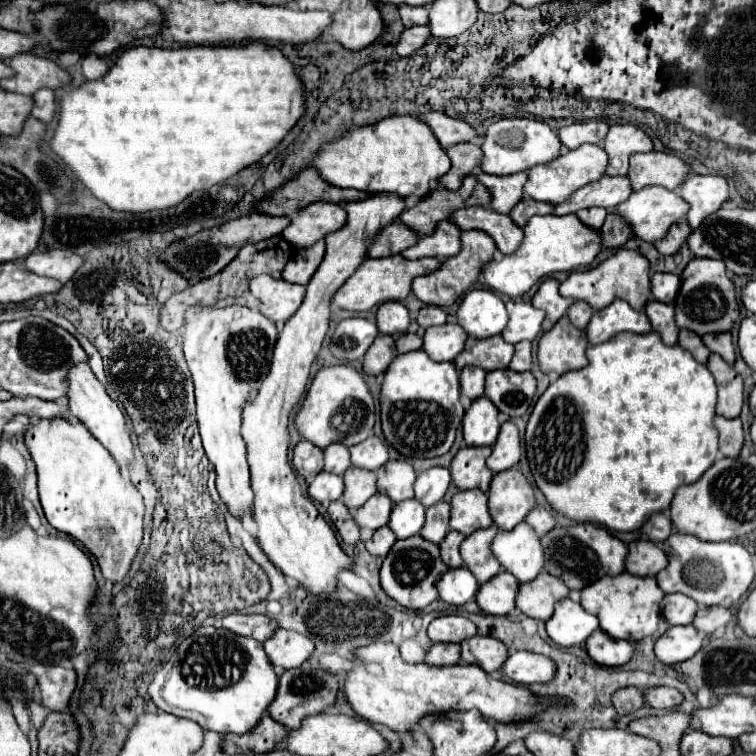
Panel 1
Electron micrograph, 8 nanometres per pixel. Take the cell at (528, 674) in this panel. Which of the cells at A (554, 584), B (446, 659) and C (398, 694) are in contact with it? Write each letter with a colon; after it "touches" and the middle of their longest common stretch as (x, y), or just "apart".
A: apart
B: apart
C: touches (512, 682)

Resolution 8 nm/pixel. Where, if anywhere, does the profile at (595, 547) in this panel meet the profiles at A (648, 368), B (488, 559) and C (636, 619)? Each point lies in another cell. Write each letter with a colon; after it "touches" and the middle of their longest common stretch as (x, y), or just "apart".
A: touches (593, 523)
B: apart
C: touches (602, 577)

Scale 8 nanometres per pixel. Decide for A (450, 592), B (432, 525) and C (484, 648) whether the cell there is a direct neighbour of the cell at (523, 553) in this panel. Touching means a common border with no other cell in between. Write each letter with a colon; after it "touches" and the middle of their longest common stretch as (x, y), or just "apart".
A: apart
B: apart
C: apart

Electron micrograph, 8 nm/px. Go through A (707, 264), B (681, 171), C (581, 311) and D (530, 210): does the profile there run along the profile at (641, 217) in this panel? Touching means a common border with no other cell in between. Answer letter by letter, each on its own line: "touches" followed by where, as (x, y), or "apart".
A: apart
B: touches (655, 185)
C: apart
D: apart

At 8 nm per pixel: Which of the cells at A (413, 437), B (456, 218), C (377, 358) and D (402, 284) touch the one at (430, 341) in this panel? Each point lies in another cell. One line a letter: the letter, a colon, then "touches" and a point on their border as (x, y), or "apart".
A: touches (434, 359)
B: apart
C: apart
D: apart

